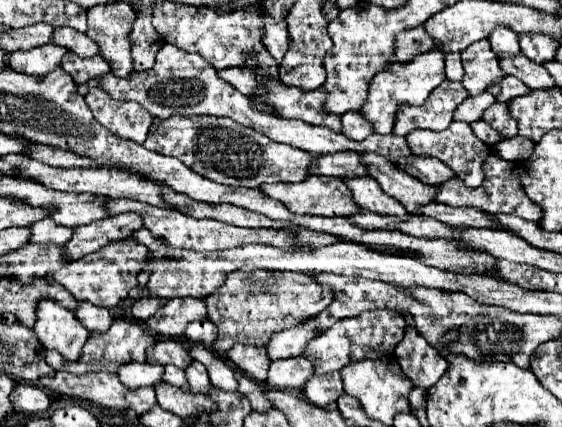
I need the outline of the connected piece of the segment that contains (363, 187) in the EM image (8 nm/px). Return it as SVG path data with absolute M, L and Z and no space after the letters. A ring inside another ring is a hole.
M363 176L363 178L341 178L347 188L353 192L353 200L369 210L375 210L379 214L393 214L397 218L409 218L407 210L403 208L401 202L397 202L395 198L391 198L389 194L385 194L379 188L379 182L371 176Z

